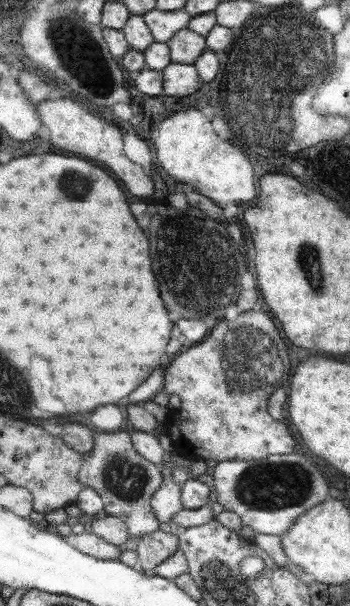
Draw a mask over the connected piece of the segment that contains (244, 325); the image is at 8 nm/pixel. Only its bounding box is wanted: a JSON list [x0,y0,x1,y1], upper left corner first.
[165,312,295,462]

